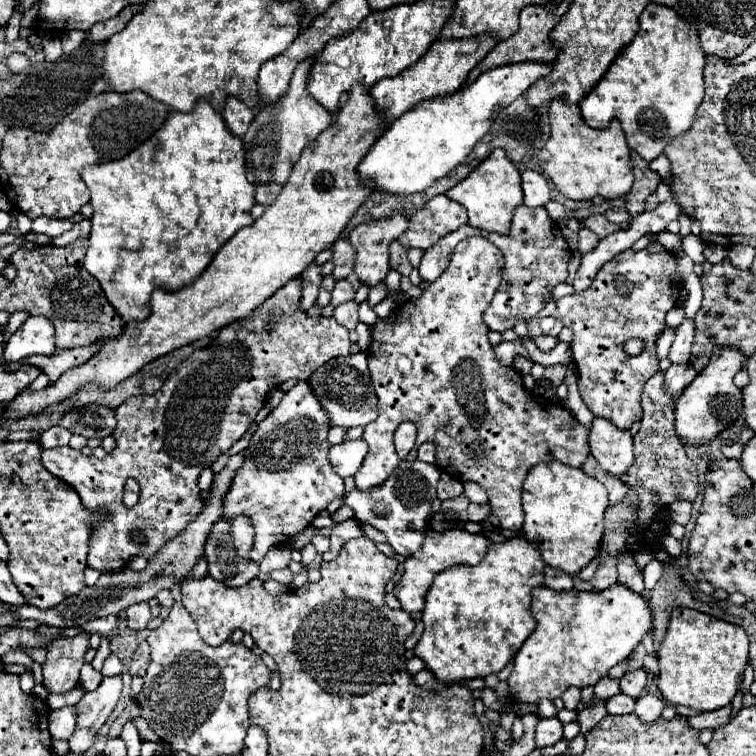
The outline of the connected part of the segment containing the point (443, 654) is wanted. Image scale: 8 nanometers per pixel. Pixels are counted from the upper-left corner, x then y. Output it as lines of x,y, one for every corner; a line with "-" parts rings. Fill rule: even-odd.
511,537
501,543
491,543
487,555
475,567
457,565
437,573
431,589
427,591
427,603
423,609
425,631
415,647
415,655
421,657
425,665
445,683
499,673
535,629
535,619
529,613
529,605
531,591
543,585
543,567
545,563
537,543
527,541
525,537

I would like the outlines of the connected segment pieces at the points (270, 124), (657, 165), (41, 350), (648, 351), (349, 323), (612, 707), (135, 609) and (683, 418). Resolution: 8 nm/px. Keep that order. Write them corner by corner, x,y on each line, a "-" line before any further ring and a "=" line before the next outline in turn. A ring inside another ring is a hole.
313,59
301,63
293,73
289,91
277,101
277,105
263,107
249,125
249,131
241,137
245,143
245,157
247,157
247,179
255,185
255,203
271,205
281,189
287,183
289,171
293,163
299,159
301,151
321,133
325,131
331,121
333,113
321,107
309,93
307,93
307,73
313,65
=
659,155
659,157
653,159
649,165
651,165
651,169
653,169
657,175
661,175
663,179
669,179
669,177
671,177
671,161
667,159
667,155
=
41,315
29,317
23,327
15,331
13,337
9,337
3,359
5,363
17,363
21,359
27,359
31,355
53,355
55,343
53,343
53,325
49,319
41,319
=
649,243
641,251
627,249
615,255
615,259
611,259
599,269
589,289
581,293
573,293
557,301
557,317
563,321
565,327
573,331
571,349
573,349
573,363
579,375
581,399
593,411
595,417
603,417
611,421
617,429
629,429
635,421
641,419
641,403
639,403
641,387
651,375
659,371
659,361
655,355
655,341
659,333
665,329
667,311
677,305
683,291
683,283
675,267
677,267
675,255
669,253
659,243
-
633,337
641,337
645,343
643,351
635,357
623,351
623,343
=
347,301
347,303
339,305
339,307
335,307
333,317
337,319
339,325
347,327
349,331
353,331
355,325
359,323
359,317
357,317
357,303
355,303
355,301
=
619,693
619,695
613,695
605,701
607,705
607,711
609,715
627,715
627,713
633,713
635,709
635,699
625,695
625,693
=
137,603
137,605
131,605
127,609
127,625
135,631
141,631
147,627
151,619
151,611
149,611
149,603
=
733,349
715,351
711,363
683,389
675,403
675,429
677,437
689,445
703,445
715,439
723,429
727,429
737,417
743,413
741,389
733,385
733,377
737,371
743,369
745,357

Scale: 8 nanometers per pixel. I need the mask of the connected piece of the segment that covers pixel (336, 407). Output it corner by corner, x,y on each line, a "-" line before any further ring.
363,351
329,359
307,379
307,383
313,395
319,399
321,407
325,407
331,427
363,427
371,423
373,417
377,417
377,395
373,391
367,369
367,353

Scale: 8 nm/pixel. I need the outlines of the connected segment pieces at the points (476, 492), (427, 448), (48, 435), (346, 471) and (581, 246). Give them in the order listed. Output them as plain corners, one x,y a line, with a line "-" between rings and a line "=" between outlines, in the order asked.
465,483
463,489
465,489
465,497
467,497
469,501
475,501
475,503
489,503
485,489
479,487
477,483
=
423,443
417,449
417,459
425,461
425,463
435,463
435,447
433,443
=
55,425
41,435
41,447
61,447
61,445
67,445
69,439
71,439
71,433
=
357,439
357,441
345,441
339,445
331,445
329,447
329,463
333,467
333,471
339,477
351,477
357,473
357,469
361,467
361,461
365,457
365,441
=
582,226
578,232
578,250
581,253
588,253
591,249
595,249
595,245
598,245
599,237
585,226

